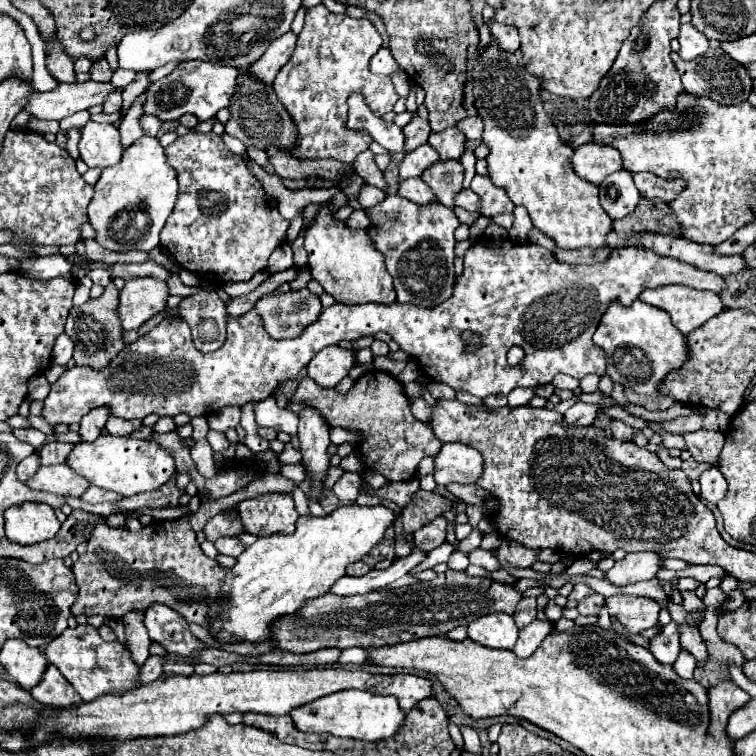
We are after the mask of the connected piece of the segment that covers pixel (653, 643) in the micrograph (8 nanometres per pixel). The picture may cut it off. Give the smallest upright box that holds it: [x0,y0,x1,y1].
[648,621,680,665]

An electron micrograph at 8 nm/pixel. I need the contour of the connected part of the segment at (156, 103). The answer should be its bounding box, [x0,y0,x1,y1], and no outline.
[144,61,240,123]

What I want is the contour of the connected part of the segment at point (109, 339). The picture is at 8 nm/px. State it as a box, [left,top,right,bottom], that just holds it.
[66,283,124,369]

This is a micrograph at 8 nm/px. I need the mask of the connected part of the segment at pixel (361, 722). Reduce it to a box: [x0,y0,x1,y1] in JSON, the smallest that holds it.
[292,691,406,741]

